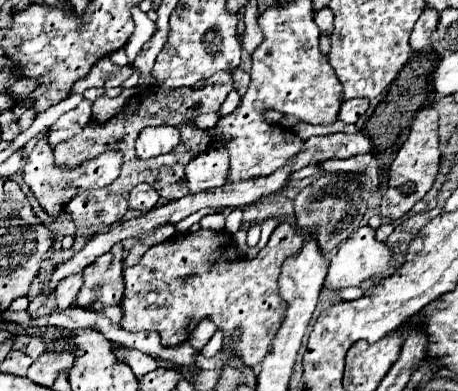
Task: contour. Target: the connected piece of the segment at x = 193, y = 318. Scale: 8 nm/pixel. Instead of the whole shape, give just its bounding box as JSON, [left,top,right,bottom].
[120,223,304,367]

